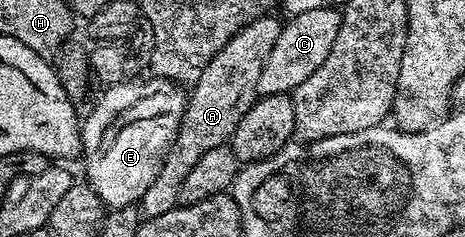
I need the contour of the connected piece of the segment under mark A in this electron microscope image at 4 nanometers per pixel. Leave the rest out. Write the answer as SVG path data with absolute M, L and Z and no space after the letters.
M266 16L248 22L238 34L231 36L231 40L227 40L227 44L223 44L221 51L209 61L207 68L192 87L193 94L191 90L185 103L179 132L163 160L163 168L159 168L159 172L153 176L152 182L149 183L147 192L143 192L141 197L139 209L146 219L163 216L163 212L171 212L178 206L179 192L183 192L183 180L187 180L191 168L195 168L195 164L199 164L199 160L203 160L203 156L207 156L207 152L226 145L232 139L239 120L243 120L247 108L251 108L251 104L257 101L259 97L257 93L259 72L263 72L263 64L267 60L267 56L271 56L271 48L275 48L275 40L279 40L279 32L283 25L282 19L273 17Z

